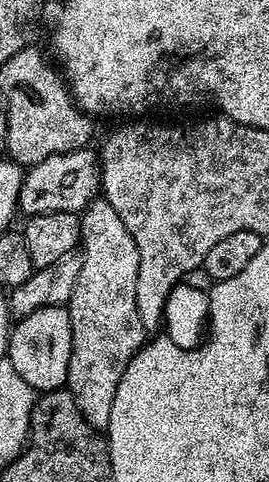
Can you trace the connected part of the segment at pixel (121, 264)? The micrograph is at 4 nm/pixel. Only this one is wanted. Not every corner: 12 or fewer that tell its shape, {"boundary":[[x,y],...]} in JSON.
{"boundary":[[105,198],[81,213],[65,387],[110,426],[148,340],[140,254]]}

